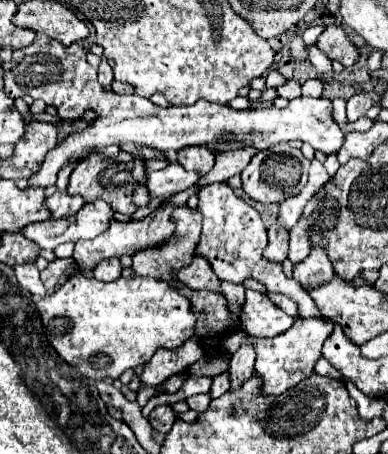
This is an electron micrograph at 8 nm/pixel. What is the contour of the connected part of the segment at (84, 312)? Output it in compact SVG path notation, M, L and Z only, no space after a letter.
M74 274L68 282L64 282L60 288L56 288L52 294L44 296L40 302L38 302L38 310L40 310L40 318L42 318L42 324L44 324L44 334L48 336L48 340L52 342L54 350L68 362L72 364L74 368L80 368L80 374L86 376L86 378L92 378L92 380L102 380L102 378L112 378L116 380L124 370L128 368L136 368L140 364L146 364L154 352L158 348L178 348L182 346L186 340L194 338L194 326L196 326L196 314L192 312L192 304L186 296L182 296L170 282L166 280L158 280L158 278L150 278L150 276L130 276L130 278L118 278L114 282L96 282L92 276L84 276L84 274Z

